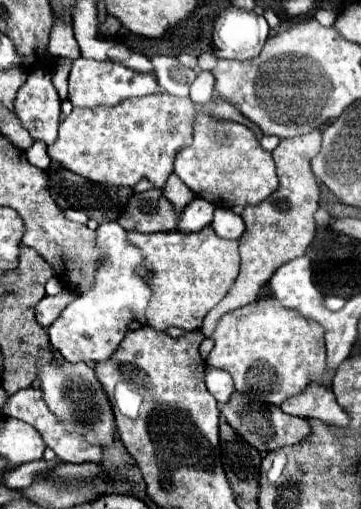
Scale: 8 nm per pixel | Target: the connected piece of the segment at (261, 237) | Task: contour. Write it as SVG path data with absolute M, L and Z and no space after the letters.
M311 131L307 135L283 139L275 151L273 159L277 165L277 175L279 175L279 189L271 193L263 203L259 205L249 205L243 211L243 221L247 225L241 241L239 241L239 251L241 251L241 271L239 277L235 279L233 287L225 295L225 299L213 307L205 321L203 321L203 335L211 337L215 331L217 321L221 315L227 311L239 309L247 303L253 303L259 295L259 289L269 281L271 273L279 269L283 263L305 255L305 249L311 245L313 235L315 235L315 211L319 207L319 185L317 179L311 171L311 159L319 153L321 149L321 131Z

